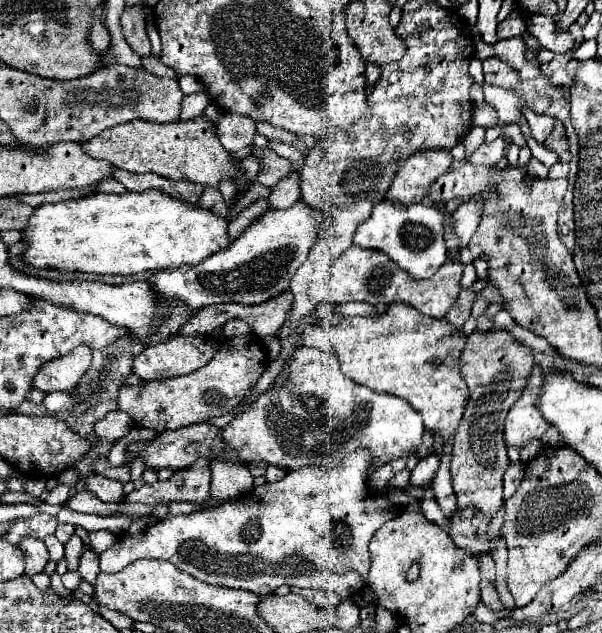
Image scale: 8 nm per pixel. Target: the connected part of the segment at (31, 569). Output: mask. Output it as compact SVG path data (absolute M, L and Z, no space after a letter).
M24 536L18 544L22 556L24 556L24 564L26 564L26 576L38 574L44 570L46 562L48 562L48 550L44 546L42 540L36 540L32 536Z

